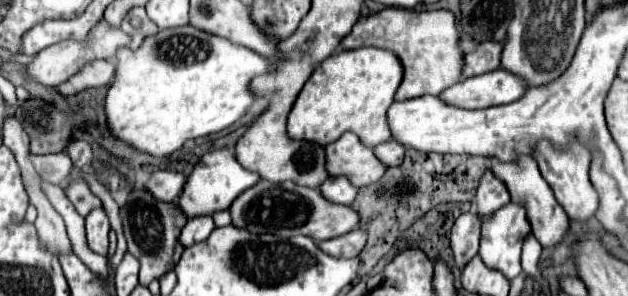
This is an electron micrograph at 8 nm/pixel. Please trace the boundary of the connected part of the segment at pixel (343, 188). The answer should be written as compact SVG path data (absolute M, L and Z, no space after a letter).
M342 176L324 180L324 184L320 184L318 190L326 200L332 200L334 204L344 204L344 206L350 206L352 200L356 198L356 192L358 192L358 188L348 184L348 180Z

